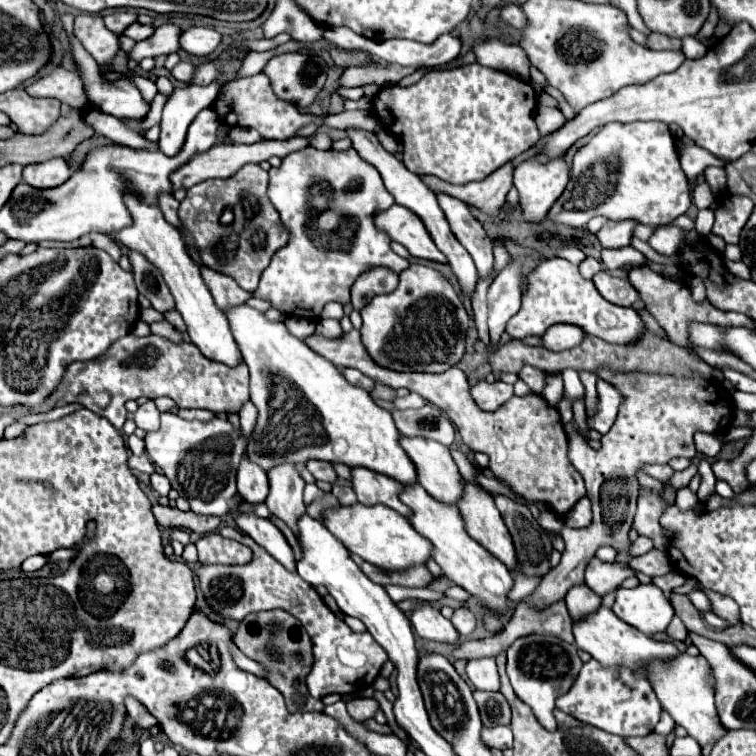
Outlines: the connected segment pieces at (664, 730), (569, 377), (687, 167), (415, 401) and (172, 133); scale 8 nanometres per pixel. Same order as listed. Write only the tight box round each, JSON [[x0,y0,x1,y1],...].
[[654,711,674,735],[562,371,586,405],[680,145,726,185],[394,393,428,409],[160,81,216,139]]

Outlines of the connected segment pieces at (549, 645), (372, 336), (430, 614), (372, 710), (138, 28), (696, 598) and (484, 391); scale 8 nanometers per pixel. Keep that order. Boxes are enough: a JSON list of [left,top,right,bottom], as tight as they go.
[[506,635,582,731],[362,265,468,373],[410,605,460,645],[346,697,380,721],[124,23,154,41],[688,591,712,613],[472,381,514,411]]

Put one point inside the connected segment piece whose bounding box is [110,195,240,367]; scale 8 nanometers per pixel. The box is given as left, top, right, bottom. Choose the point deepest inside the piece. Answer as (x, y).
(161, 243)

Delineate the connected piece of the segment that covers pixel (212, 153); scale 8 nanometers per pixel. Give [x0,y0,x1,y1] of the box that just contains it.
[172,135,310,189]

